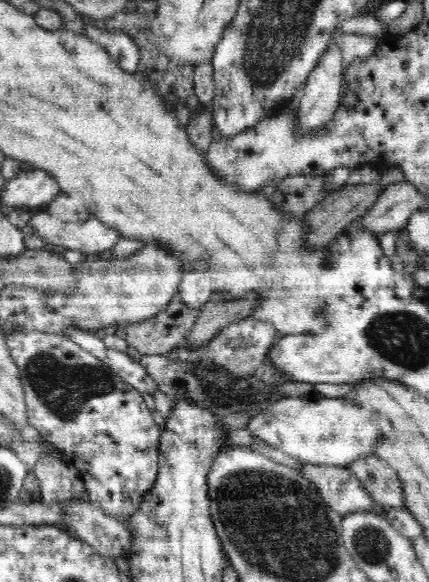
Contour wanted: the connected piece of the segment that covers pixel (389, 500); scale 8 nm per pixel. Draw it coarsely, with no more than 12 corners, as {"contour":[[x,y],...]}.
{"contour":[[378,456],[347,467],[384,509],[407,510],[400,477]]}

